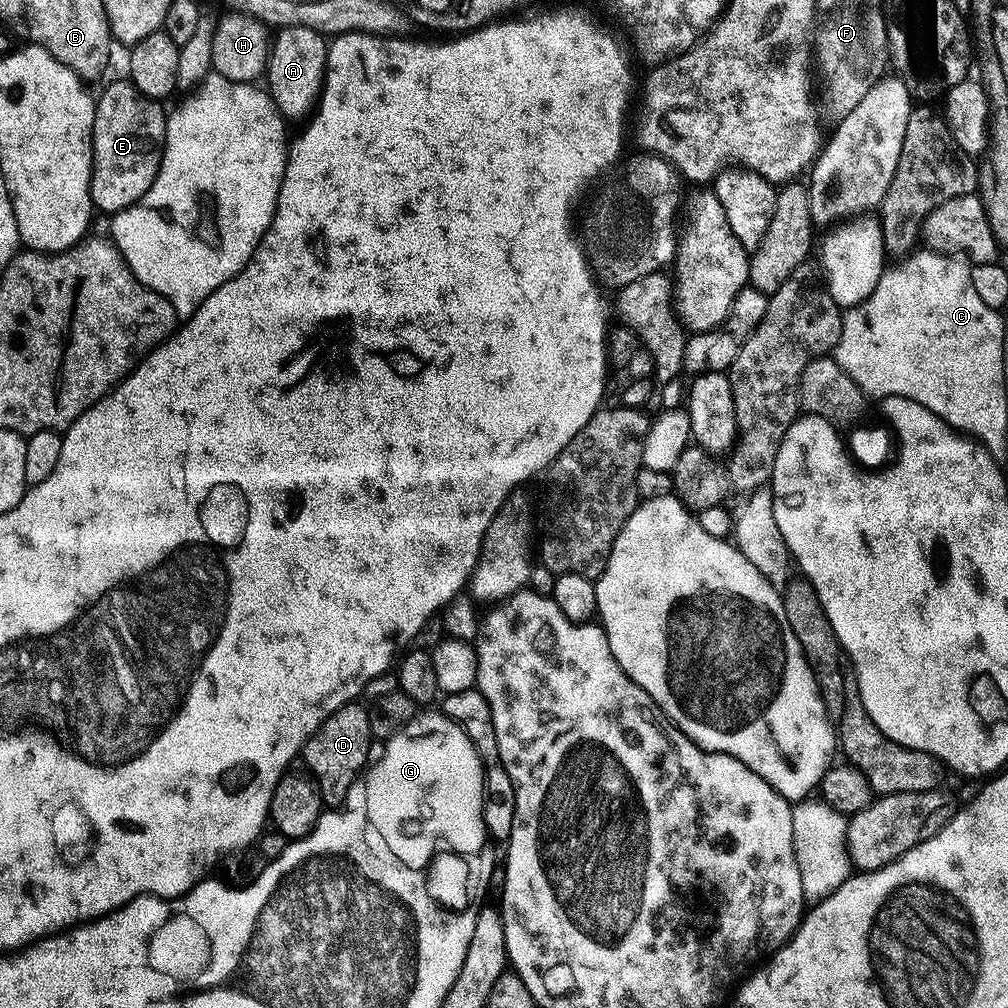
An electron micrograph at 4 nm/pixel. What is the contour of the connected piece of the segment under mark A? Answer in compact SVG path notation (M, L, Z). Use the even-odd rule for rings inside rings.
M306 26L281 28L275 33L268 53L266 91L275 102L280 115L289 121L303 121L320 103L324 73L328 70L328 45L329 41L321 32L315 32Z

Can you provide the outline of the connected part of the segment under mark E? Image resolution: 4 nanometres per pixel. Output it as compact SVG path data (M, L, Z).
M121 78L108 84L95 97L96 113L92 131L92 181L90 198L92 207L97 213L115 214L123 208L130 207L154 182L160 169L160 158L164 155L164 132L168 128L166 112L160 109L157 101L142 95L127 79Z

